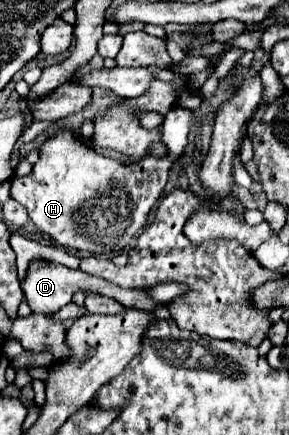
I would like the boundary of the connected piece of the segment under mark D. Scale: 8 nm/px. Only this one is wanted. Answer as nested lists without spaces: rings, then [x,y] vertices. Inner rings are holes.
[[[31,261],[31,265],[27,267],[27,275],[21,281],[21,289],[23,289],[23,295],[25,295],[31,311],[43,311],[45,315],[57,313],[61,307],[71,303],[71,299],[77,291],[85,291],[87,295],[89,293],[107,295],[107,297],[117,299],[125,307],[137,307],[137,309],[143,309],[143,311],[153,311],[153,307],[157,305],[143,289],[123,289],[119,285],[113,285],[109,281],[87,275],[79,269],[69,269],[69,267],[65,267],[61,263],[53,263],[53,261]]]

